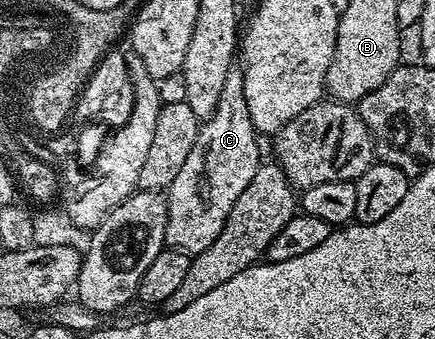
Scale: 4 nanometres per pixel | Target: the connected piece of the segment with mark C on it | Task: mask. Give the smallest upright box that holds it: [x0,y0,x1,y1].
[165,67,259,255]

